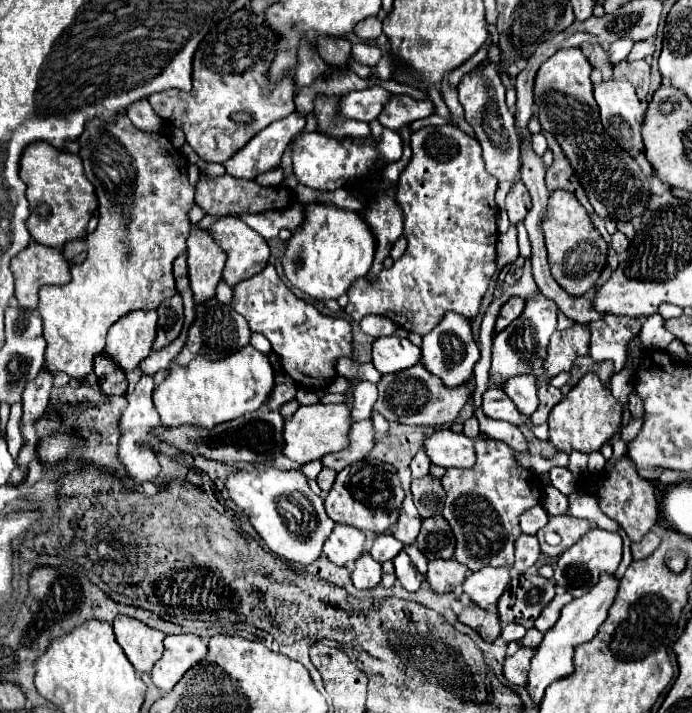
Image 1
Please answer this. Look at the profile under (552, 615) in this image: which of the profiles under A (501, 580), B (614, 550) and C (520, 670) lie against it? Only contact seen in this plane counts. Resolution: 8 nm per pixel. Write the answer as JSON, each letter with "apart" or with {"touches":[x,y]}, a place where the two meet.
{"A":"apart","B":{"touches":[569,592]},"C":"apart"}

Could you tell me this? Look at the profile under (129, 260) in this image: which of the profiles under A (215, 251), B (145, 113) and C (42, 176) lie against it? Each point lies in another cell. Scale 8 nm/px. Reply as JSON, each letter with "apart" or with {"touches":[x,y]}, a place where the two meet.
{"A":{"touches":[187,238]},"B":{"touches":[138,127]},"C":{"touches":[89,181]}}

